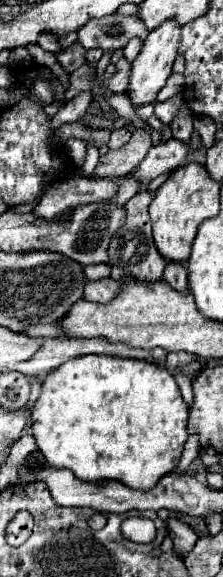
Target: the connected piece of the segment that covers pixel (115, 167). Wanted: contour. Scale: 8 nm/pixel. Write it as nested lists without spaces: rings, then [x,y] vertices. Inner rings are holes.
[[[137,128],[129,140],[129,144],[125,144],[121,150],[109,150],[107,156],[101,156],[99,164],[95,166],[91,176],[97,178],[115,178],[115,176],[125,176],[129,174],[149,152],[149,148],[153,146],[151,140],[151,128]]]

